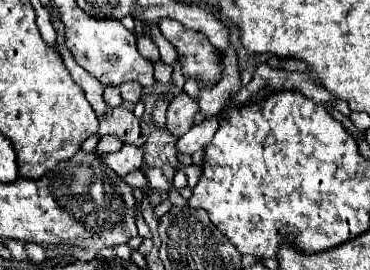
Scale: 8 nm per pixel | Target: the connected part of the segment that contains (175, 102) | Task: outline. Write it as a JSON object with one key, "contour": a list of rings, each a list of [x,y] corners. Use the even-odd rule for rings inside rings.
{"contour":[[[185,92],[177,94],[167,108],[167,130],[175,138],[181,138],[193,126],[193,116],[197,110],[199,106],[193,98],[189,98]]]}

